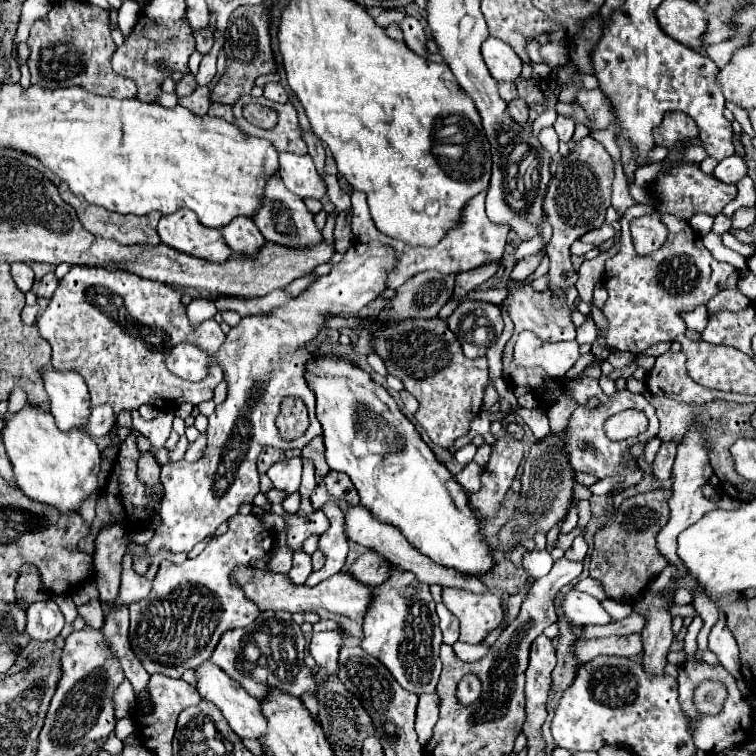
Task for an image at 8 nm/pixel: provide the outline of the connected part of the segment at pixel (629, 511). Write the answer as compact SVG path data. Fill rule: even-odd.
M654 489L654 491L648 491L648 493L642 493L642 495L634 495L630 499L626 499L618 511L614 513L612 521L608 521L606 525L602 525L596 535L594 535L594 551L590 555L590 577L600 581L606 595L610 599L618 599L618 601L628 601L630 605L634 601L638 601L646 589L646 585L650 583L652 575L660 573L668 563L666 559L660 557L658 549L656 549L656 535L658 531L666 525L668 521L668 499L670 499L672 491L670 489Z

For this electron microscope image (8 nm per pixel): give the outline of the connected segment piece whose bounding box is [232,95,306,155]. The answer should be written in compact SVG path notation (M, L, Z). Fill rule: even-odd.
M242 95L238 97L236 105L232 107L232 113L234 113L234 121L236 121L236 127L240 131L244 131L246 135L252 135L252 137L262 137L262 139L268 139L270 143L274 143L276 151L288 151L288 153L296 153L296 155L304 155L306 153L306 143L302 141L300 137L300 125L298 125L298 117L296 117L296 109L292 107L292 103L274 103L274 101L268 101L264 97L250 97L250 95ZM246 103L260 103L264 107L270 107L278 113L278 123L276 127L272 129L260 129L252 123L248 123L244 117L242 117L242 107Z

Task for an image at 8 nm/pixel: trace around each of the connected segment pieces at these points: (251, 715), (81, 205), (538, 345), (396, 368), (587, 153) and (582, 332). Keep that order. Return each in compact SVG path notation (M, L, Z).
M204 661L198 669L198 685L196 685L196 691L200 693L200 697L212 701L220 711L222 715L226 717L230 729L240 737L240 739L254 739L258 741L264 733L266 733L266 717L262 715L262 709L260 709L260 703L250 697L242 685L238 685L238 681L230 679L222 669L218 669L214 663L210 661Z
M60 183L58 189L60 189L60 197L76 209L82 225L96 237L114 239L122 245L136 245L136 243L158 245L160 243L160 237L156 233L158 219L162 217L160 213L150 213L150 215L142 215L142 217L118 215L114 211L102 209L100 205L86 203L82 197L70 193L66 183Z
M522 331L514 343L514 363L518 367L542 367L552 379L562 379L578 357L580 345L576 341L544 343L534 333Z
M434 317L434 319L408 319L394 325L380 325L380 323L368 323L368 331L372 333L372 345L376 353L382 357L382 361L388 367L388 373L398 377L404 383L404 389L416 397L420 403L420 409L416 413L418 423L426 429L432 443L438 447L450 449L454 441L462 435L468 435L468 427L472 417L476 417L482 409L482 397L484 389L488 387L488 363L486 357L478 359L466 359L462 353L462 347L454 333L446 327L446 321Z
M584 137L580 143L574 145L574 149L560 159L554 177L550 179L548 193L544 197L544 213L548 215L548 221L554 229L554 235L548 243L548 257L550 257L550 291L564 297L562 287L576 285L576 271L570 263L570 245L580 239L584 233L600 227L604 223L606 209L610 207L610 193L612 193L612 179L614 179L614 165L604 149L602 143L598 143L594 137Z
M586 317L586 321L578 327L578 337L576 337L576 341L578 341L578 343L594 343L596 335L598 335L596 323L594 323L590 317Z

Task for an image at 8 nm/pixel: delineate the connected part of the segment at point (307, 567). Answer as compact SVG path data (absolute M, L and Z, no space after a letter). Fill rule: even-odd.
M298 551L294 553L294 565L292 565L292 571L288 573L290 581L294 585L304 585L306 577L312 573L312 565L310 565L310 557L304 553L304 551Z

